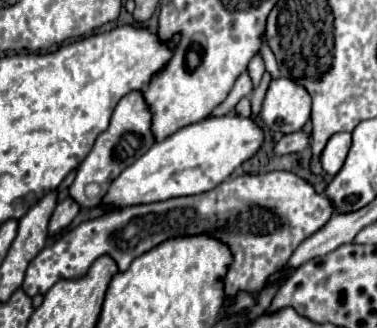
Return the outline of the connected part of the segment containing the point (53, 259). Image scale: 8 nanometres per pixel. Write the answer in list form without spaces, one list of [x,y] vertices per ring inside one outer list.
[[[293,172],[245,174],[225,180],[203,194],[129,206],[101,218],[81,222],[71,230],[71,234],[45,246],[29,262],[21,288],[29,296],[45,294],[59,278],[79,278],[87,274],[91,262],[101,254],[111,254],[123,272],[129,268],[133,258],[149,252],[169,238],[209,234],[211,238],[225,242],[231,250],[233,260],[223,276],[223,292],[225,302],[233,302],[237,292],[257,294],[267,280],[279,272],[279,268],[287,266],[295,248],[329,222],[333,212],[335,208],[329,198],[317,194],[309,182]]]

